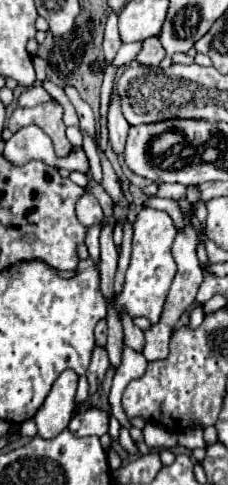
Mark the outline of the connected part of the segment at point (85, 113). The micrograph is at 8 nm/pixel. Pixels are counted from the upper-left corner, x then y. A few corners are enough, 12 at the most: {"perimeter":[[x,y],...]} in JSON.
{"perimeter":[[64,87],[78,111],[80,125],[94,137],[94,113],[78,97],[76,89]]}

